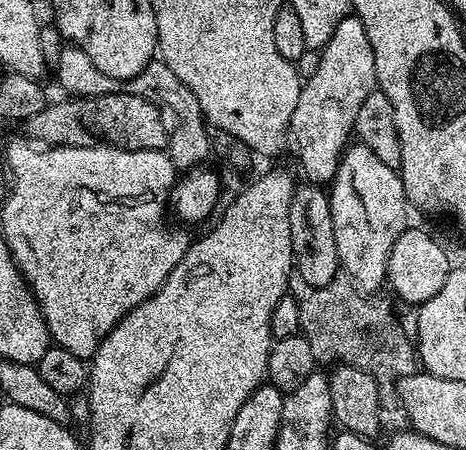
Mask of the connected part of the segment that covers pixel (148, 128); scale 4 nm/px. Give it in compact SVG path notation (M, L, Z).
M90 94L69 96L66 102L50 101L43 112L35 112L23 124L28 137L47 146L118 146L124 150L168 151L167 128L159 116L159 108L143 96L130 94Z

